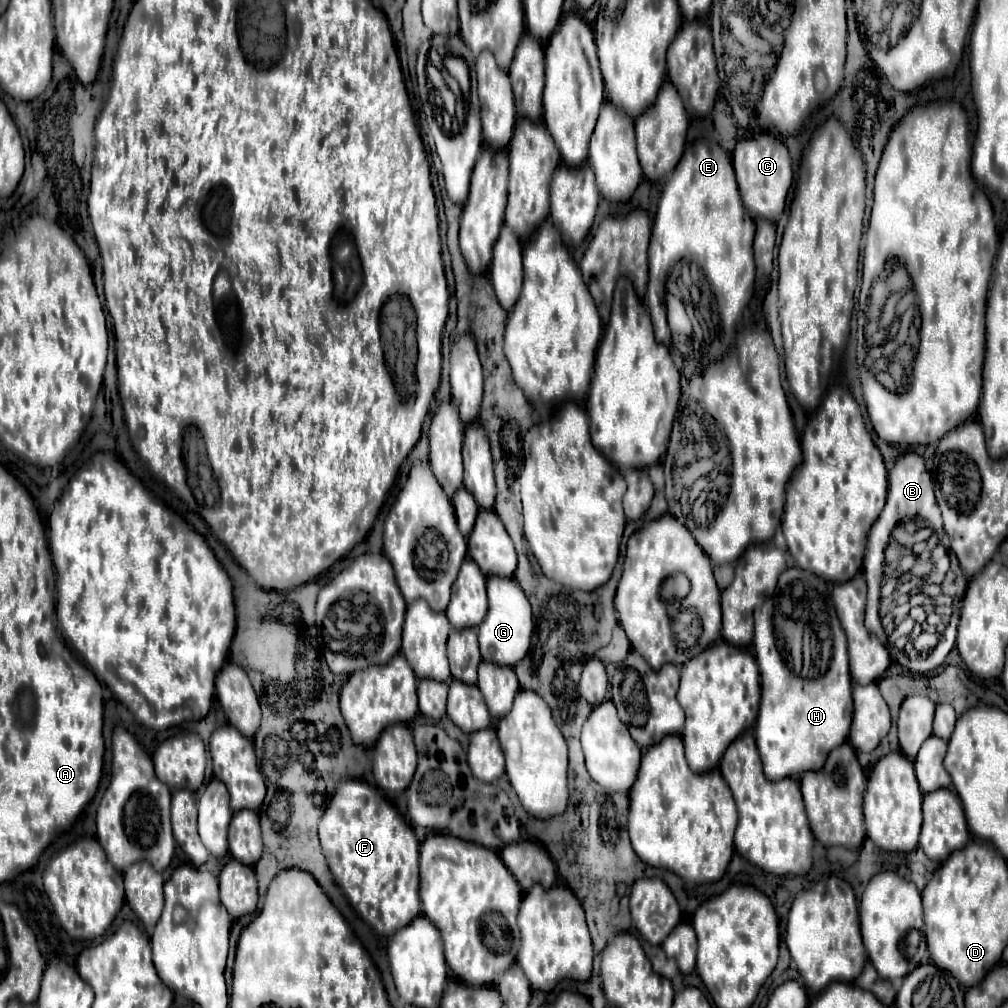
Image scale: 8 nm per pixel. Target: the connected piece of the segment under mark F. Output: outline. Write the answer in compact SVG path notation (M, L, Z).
M355 778L341 780L319 822L319 840L335 882L379 934L391 936L419 914L419 840L377 788Z

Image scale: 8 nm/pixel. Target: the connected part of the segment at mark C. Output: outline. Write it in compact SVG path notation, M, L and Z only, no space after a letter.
M759 134L753 138L741 140L733 150L733 168L737 174L739 192L747 212L755 218L765 218L773 222L783 212L785 198L793 180L791 158L785 144L777 140L773 134Z

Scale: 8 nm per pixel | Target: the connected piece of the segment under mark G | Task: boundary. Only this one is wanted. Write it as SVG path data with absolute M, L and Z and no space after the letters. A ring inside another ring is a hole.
M489 576L487 578L487 596L489 596L489 612L485 620L477 626L479 646L483 660L491 660L495 664L515 666L529 650L531 634L533 634L533 610L531 604L513 576Z

